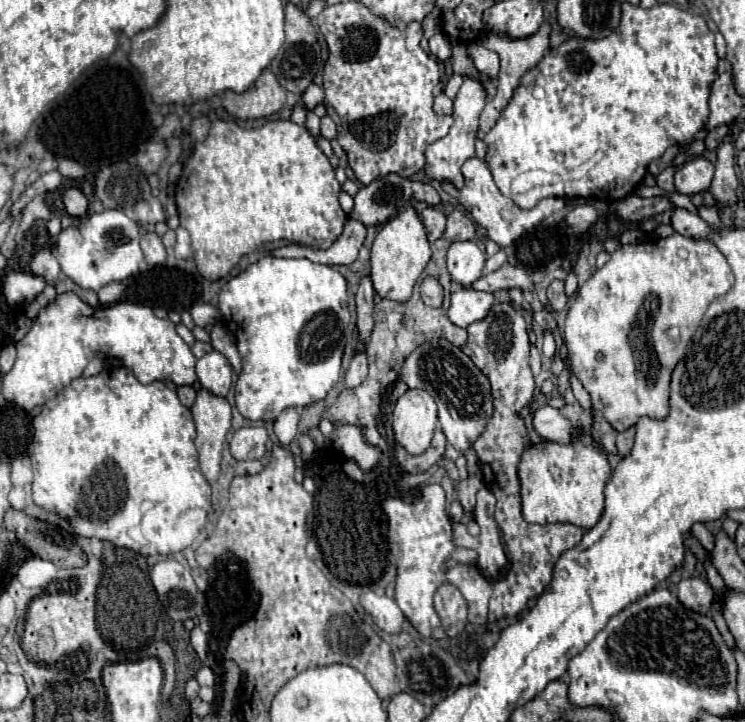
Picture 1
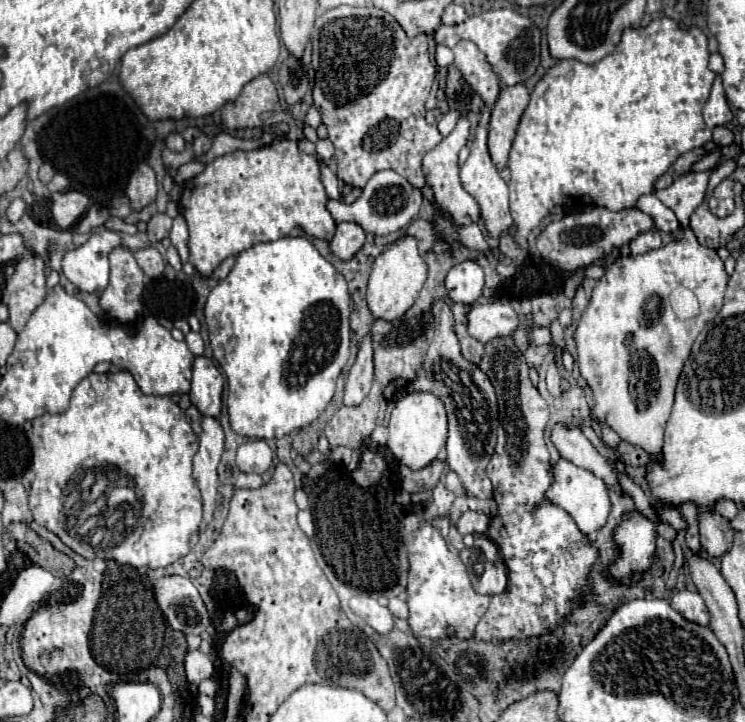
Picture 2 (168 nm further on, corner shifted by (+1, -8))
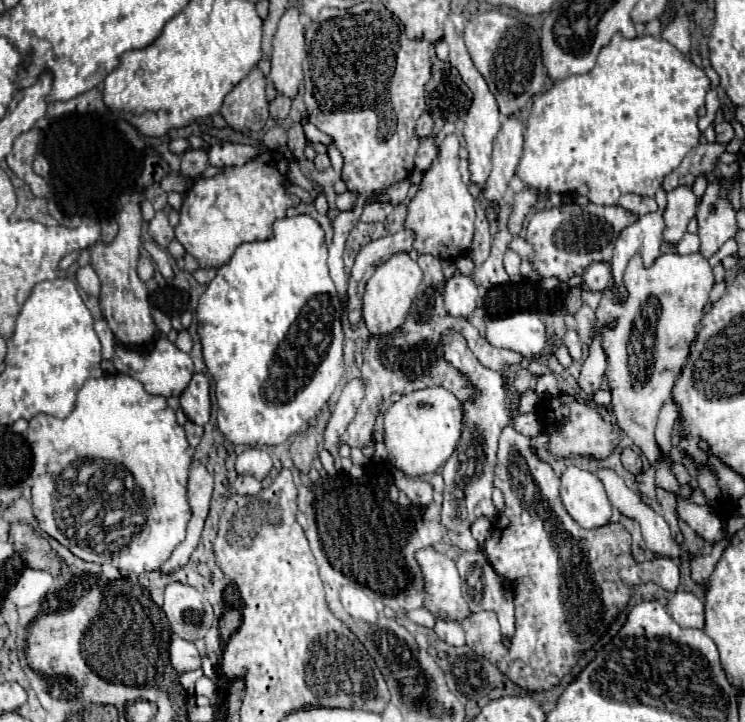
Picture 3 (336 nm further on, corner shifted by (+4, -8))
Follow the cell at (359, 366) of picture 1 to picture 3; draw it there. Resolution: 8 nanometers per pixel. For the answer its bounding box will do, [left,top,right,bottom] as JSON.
[322,378,364,454]

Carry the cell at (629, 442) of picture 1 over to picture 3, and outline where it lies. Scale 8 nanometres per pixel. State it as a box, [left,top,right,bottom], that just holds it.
[622,448,642,474]

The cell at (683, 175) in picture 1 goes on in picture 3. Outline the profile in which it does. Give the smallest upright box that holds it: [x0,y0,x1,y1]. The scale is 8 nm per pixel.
[664,186,696,246]

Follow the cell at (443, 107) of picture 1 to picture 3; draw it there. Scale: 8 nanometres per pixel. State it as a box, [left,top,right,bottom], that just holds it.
[414,112,432,140]

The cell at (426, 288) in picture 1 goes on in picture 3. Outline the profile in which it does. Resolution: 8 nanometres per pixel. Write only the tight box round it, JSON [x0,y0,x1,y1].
[440,332,542,552]

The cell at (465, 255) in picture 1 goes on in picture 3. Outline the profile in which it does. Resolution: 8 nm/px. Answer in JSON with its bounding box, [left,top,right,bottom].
[444,272,478,318]

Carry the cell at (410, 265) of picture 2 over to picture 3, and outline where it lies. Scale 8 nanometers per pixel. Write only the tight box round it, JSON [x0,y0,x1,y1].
[362,252,422,336]

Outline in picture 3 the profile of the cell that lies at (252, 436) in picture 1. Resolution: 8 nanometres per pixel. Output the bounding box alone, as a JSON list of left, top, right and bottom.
[236,448,272,480]

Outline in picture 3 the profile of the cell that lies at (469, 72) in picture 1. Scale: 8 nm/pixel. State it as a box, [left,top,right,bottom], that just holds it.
[424,48,472,122]

